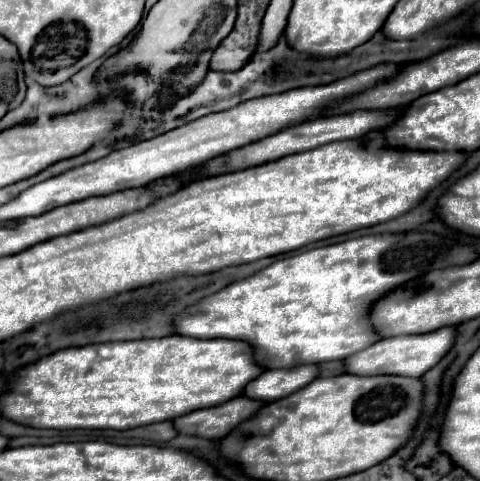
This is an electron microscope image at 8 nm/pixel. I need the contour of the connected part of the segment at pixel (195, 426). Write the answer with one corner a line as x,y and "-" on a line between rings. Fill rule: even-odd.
237,396
237,400
227,400
225,404
213,408
201,408
189,412
187,416
179,416
173,420
173,426
179,434
199,436
199,438
223,438
229,430
233,430
239,422
255,414
263,402
249,400
245,396

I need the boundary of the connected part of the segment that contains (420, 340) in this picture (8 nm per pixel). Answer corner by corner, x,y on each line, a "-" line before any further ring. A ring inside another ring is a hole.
455,326
439,328
437,332
429,332
429,334
395,336
395,338
377,340
377,344
371,344
369,348
345,358
345,372
353,376
389,374
389,376
417,376
419,378
449,352
449,348
453,346
453,340
455,340

